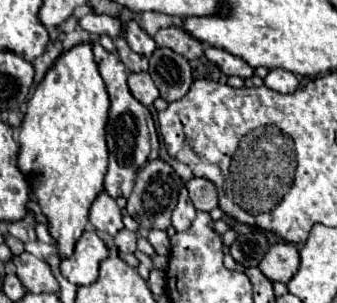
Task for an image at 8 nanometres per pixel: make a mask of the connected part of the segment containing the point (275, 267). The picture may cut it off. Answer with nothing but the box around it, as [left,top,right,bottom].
[259,243,301,283]

